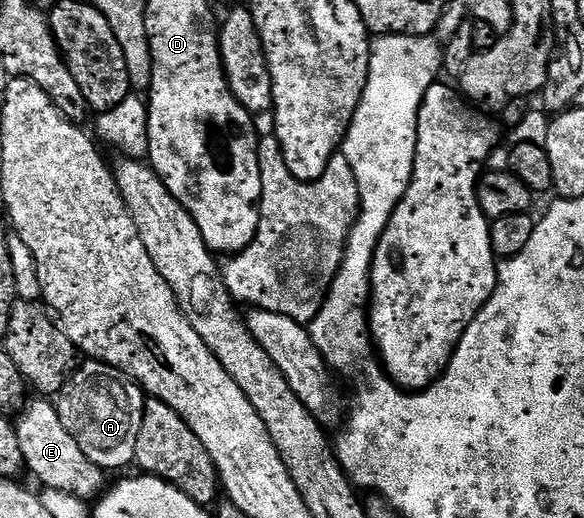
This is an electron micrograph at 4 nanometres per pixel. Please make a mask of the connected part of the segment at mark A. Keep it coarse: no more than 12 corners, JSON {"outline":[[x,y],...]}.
{"outline":[[93,359],[57,394],[60,423],[103,471],[133,462],[144,393]]}

